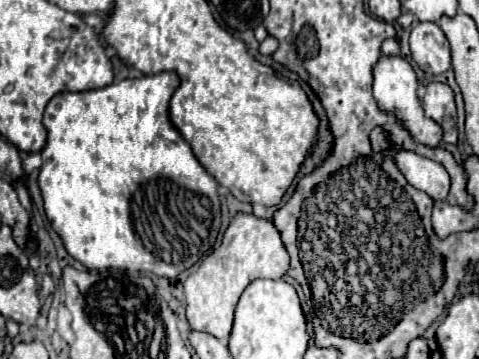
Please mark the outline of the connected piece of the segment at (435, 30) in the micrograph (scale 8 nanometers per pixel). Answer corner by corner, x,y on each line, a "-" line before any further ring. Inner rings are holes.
419,22
411,30
411,56
427,74
441,74
451,68
449,42
435,22

